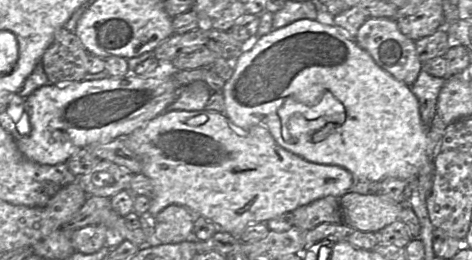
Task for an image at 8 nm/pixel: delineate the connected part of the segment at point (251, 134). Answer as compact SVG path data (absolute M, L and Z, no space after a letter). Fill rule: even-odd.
M205 109L199 111L164 111L123 139L125 146L141 159L143 164L142 174L148 177L154 185L155 194L151 199L151 206L148 210L149 214L155 217L169 205L180 205L187 208L195 216L202 216L213 222L217 226L218 231L230 233L236 238L251 223L266 223L281 214L291 213L298 207L326 196L341 198L350 191L357 181L351 172L340 166L313 163L285 150L276 143L270 132L264 126L256 125L244 130L233 124L225 114L207 111Z

